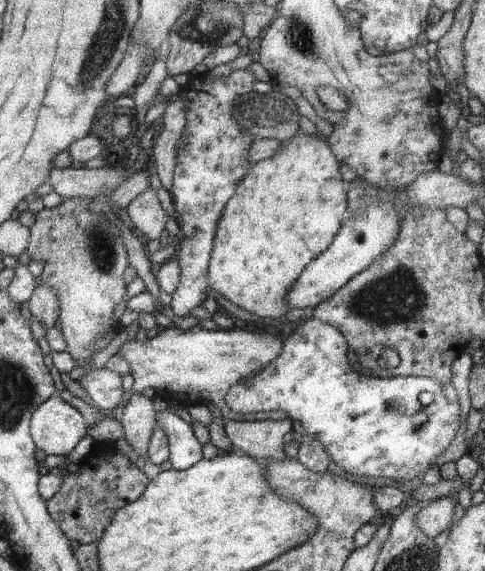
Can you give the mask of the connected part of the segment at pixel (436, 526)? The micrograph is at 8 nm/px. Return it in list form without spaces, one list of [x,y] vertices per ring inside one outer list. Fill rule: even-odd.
[[[452,495],[424,504],[421,514],[417,515],[417,526],[425,532],[425,535],[435,538],[451,526],[455,504]]]

